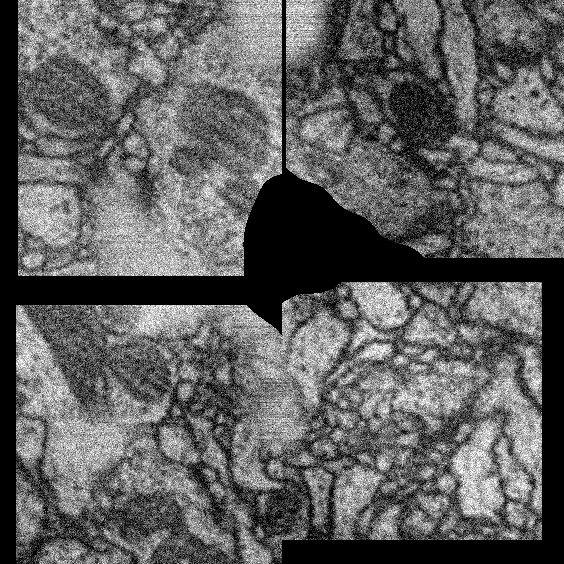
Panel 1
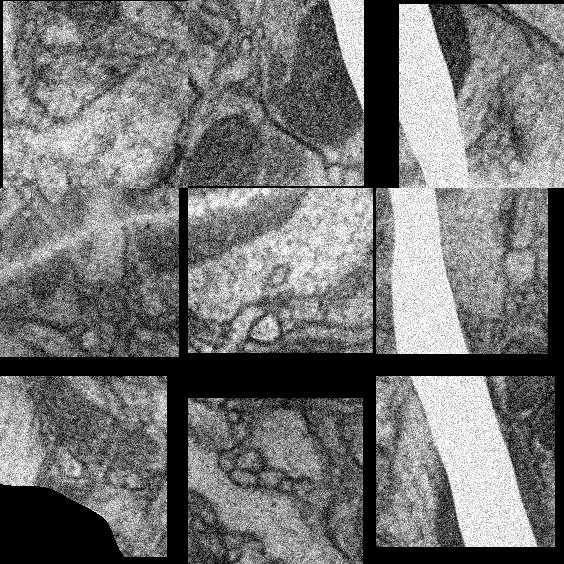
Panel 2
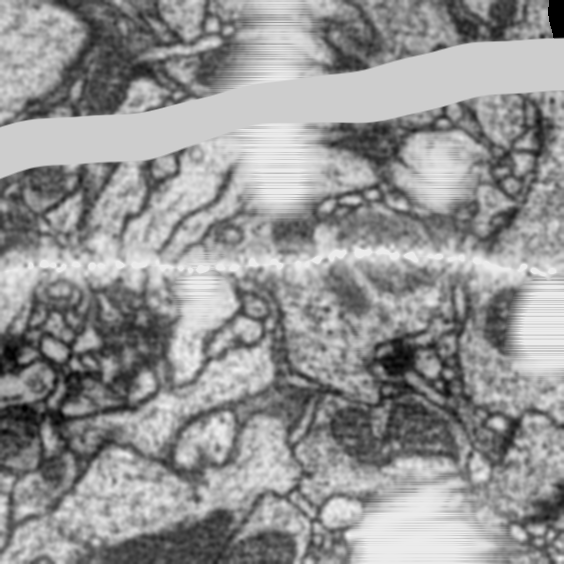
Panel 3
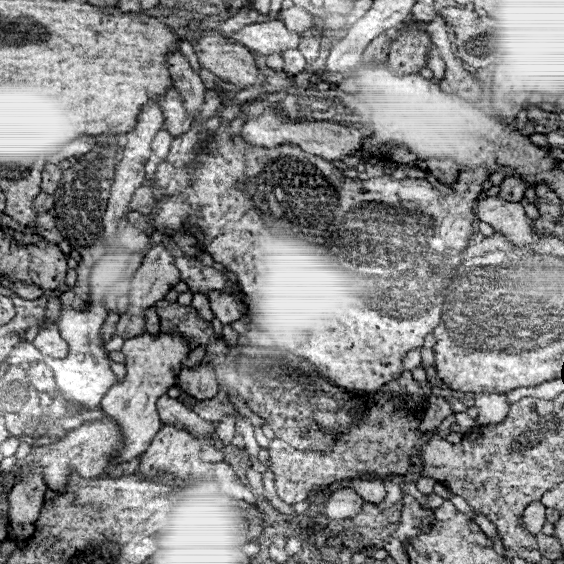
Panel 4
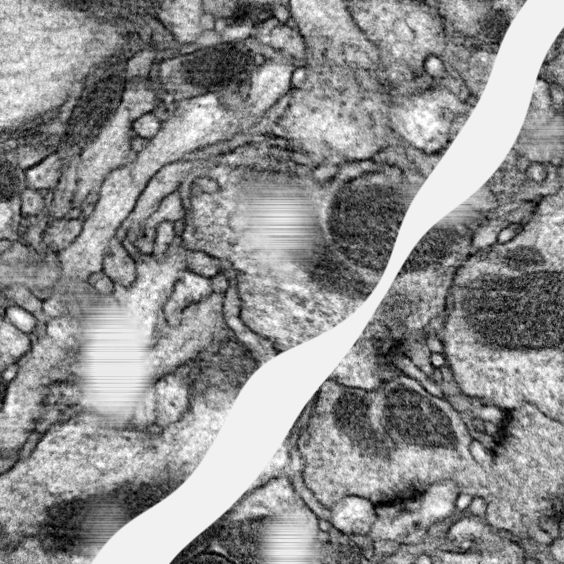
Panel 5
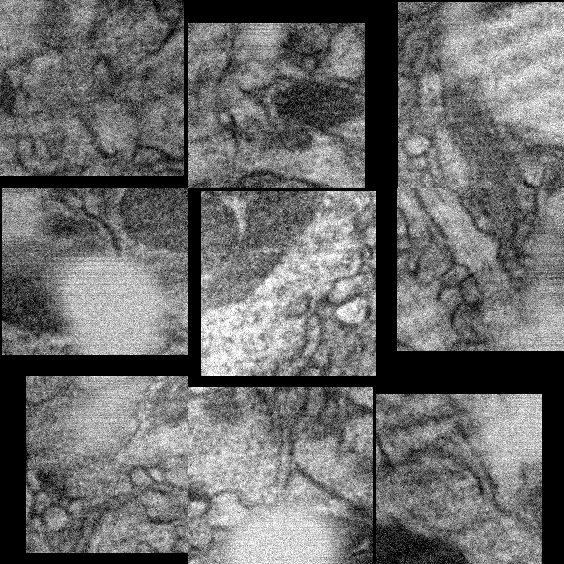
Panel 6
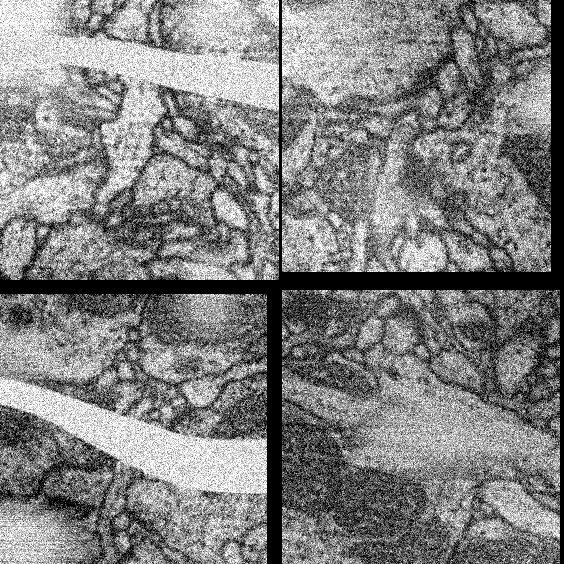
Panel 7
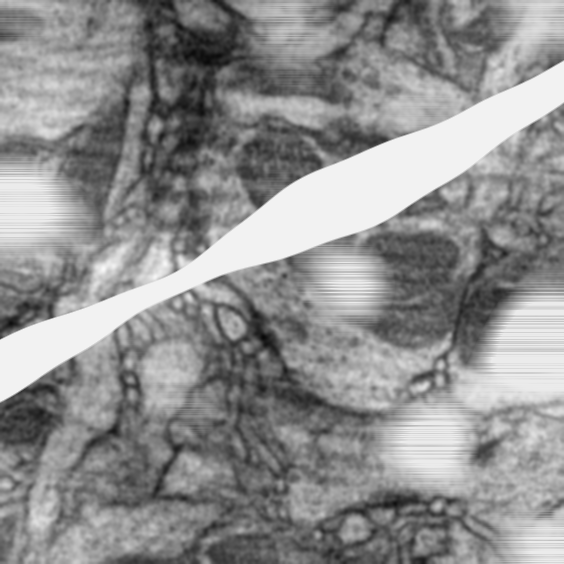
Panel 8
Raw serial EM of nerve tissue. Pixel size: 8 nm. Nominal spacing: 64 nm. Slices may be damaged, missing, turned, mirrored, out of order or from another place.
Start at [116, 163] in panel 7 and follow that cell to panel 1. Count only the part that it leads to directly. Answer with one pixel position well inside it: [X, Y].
[480, 494]

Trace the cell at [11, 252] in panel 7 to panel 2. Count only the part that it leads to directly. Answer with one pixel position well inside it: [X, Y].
[293, 533]

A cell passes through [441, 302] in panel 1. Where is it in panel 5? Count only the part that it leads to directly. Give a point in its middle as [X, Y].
[200, 322]

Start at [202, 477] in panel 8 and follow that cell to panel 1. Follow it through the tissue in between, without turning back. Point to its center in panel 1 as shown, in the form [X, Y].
[25, 439]

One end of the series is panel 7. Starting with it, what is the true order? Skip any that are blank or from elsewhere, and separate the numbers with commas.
7, 4, 8, 2, 6, 5, 3, 1

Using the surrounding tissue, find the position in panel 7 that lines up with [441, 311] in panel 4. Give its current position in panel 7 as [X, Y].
[145, 309]

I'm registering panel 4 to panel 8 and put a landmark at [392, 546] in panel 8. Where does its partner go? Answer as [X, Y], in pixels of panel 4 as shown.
[380, 523]

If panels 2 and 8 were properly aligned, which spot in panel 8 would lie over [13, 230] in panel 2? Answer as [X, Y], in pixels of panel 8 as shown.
[239, 20]

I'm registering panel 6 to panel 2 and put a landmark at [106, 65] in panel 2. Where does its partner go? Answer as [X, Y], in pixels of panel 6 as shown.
[107, 58]

